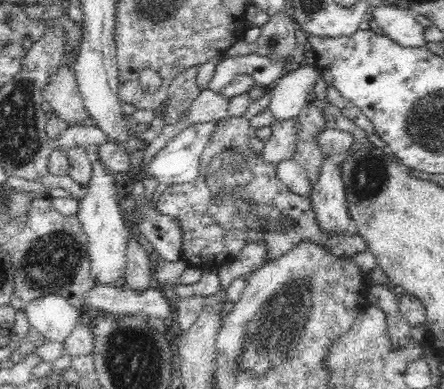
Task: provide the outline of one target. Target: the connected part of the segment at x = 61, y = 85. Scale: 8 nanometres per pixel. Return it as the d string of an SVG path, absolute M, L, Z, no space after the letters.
M64 63L59 66L57 74L53 74L43 88L43 98L51 105L51 115L66 122L68 127L79 126L89 117L71 65Z

